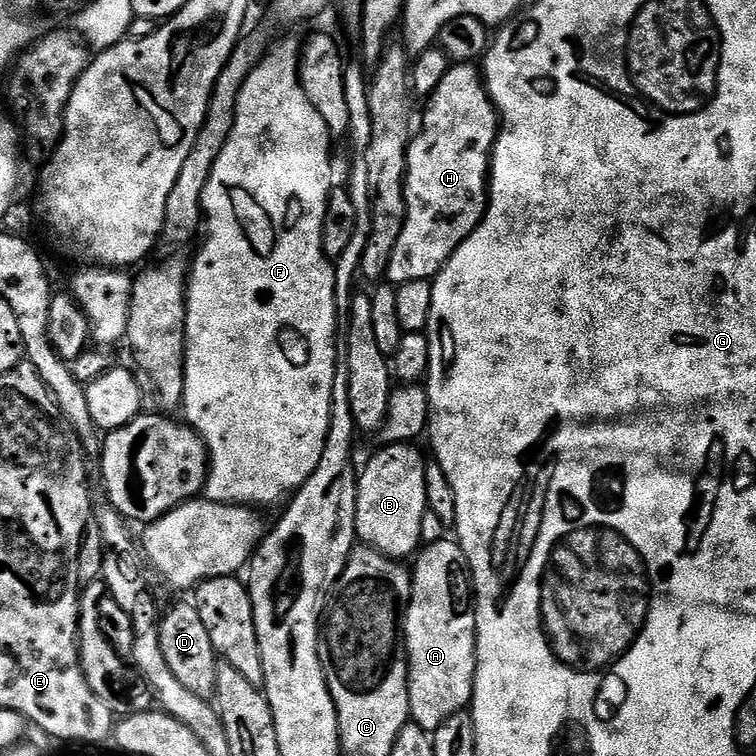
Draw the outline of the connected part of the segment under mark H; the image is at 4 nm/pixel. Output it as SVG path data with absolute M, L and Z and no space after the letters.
M453 63L426 104L424 125L419 125L408 145L406 218L386 273L387 283L393 286L435 278L454 250L479 226L488 208L490 157L500 117L488 97L481 69L475 63Z

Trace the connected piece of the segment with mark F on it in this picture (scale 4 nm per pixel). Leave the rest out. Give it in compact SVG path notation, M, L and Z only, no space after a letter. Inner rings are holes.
M284 40L276 49L269 51L264 59L254 71L246 78L246 82L240 88L238 94L238 106L236 107L236 121L234 130L222 146L218 154L218 162L214 162L214 170L210 170L210 178L206 182L204 191L204 203L202 205L202 237L204 236L204 245L200 248L200 253L190 264L190 275L186 285L186 295L188 298L188 317L184 323L184 402L182 405L183 419L196 431L204 440L204 445L208 448L208 459L210 461L210 471L208 474L208 483L204 485L203 495L209 500L217 500L220 504L243 504L245 506L261 506L260 504L276 504L280 499L291 497L299 488L302 487L308 479L318 470L318 462L322 462L322 450L326 450L326 434L330 430L330 402L332 401L332 391L334 390L335 374L335 340L336 340L336 321L338 310L336 310L336 272L333 261L328 259L322 246L322 226L326 222L326 202L328 194L334 187L332 181L332 156L328 153L328 143L330 137L326 130L326 122L322 122L322 114L314 110L312 103L306 98L306 90L302 90L300 85L300 69L298 61L300 58L301 45L295 44L292 40Z

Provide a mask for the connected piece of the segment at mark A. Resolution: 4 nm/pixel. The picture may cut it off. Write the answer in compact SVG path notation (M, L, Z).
M445 538L434 542L433 544L424 544L414 563L416 568L411 569L412 574L412 597L408 603L407 609L402 621L402 635L404 638L404 647L408 653L408 693L410 694L410 720L411 723L417 724L422 730L430 734L446 722L454 714L465 711L472 703L472 691L474 690L474 678L476 677L476 605L474 603L474 589L472 587L472 578L468 571L468 559L459 543L455 539Z

